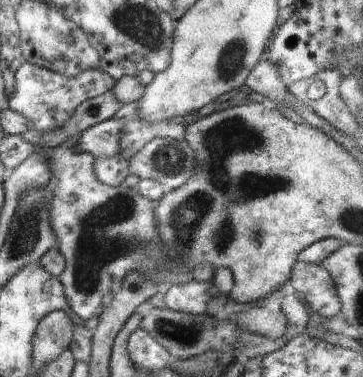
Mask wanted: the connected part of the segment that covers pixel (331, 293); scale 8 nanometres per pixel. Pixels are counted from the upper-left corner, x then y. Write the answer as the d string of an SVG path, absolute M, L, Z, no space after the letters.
M298 260L293 266L290 280L296 293L303 296L305 304L320 316L327 318L339 315L342 307L342 305L339 304L339 296L337 296L331 278L329 272L326 272L322 265L310 264L309 262Z

